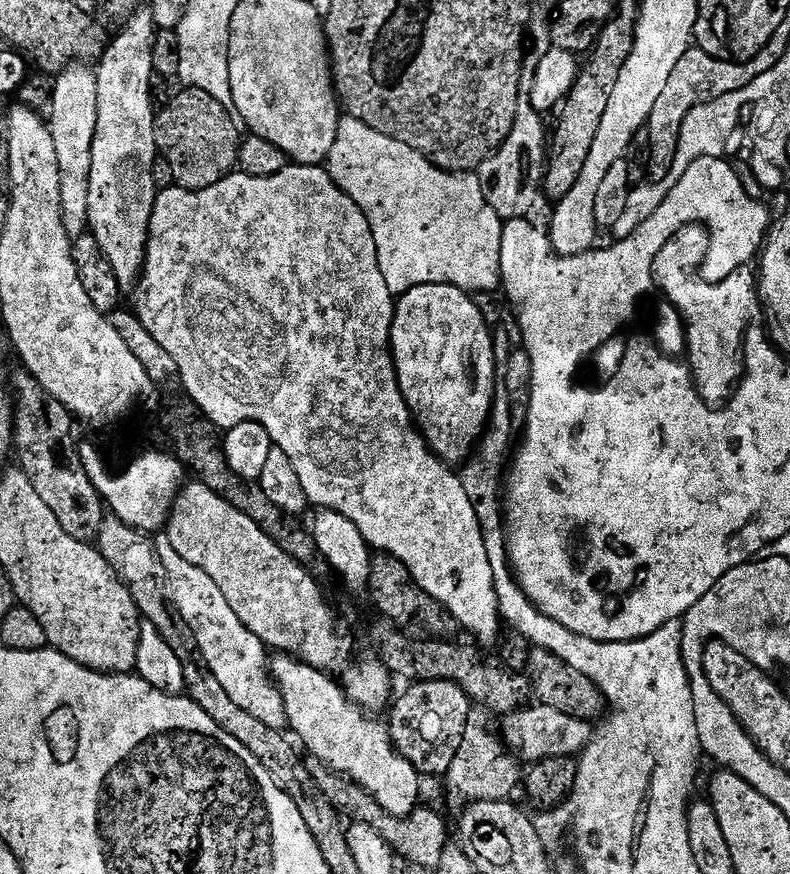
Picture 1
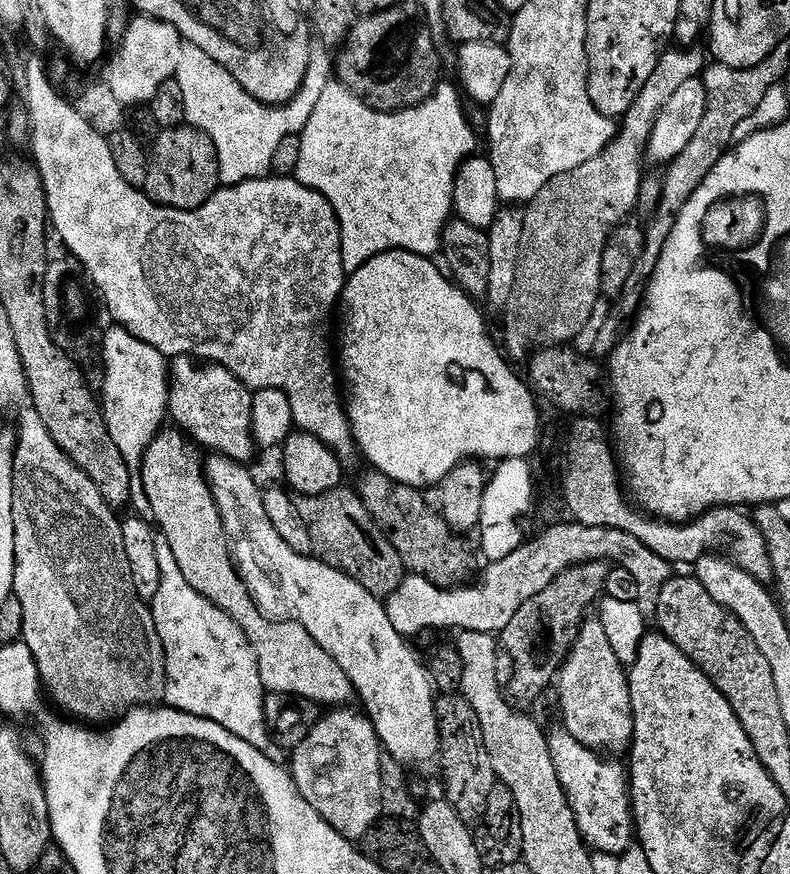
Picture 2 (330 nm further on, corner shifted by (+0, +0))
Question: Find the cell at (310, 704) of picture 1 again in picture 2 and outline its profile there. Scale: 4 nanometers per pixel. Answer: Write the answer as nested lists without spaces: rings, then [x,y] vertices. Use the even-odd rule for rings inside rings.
[[[179,430],[161,431],[153,438],[152,443],[148,445],[146,454],[144,455],[144,462],[138,469],[138,480],[144,483],[144,496],[148,499],[148,508],[152,511],[151,519],[154,521],[155,527],[158,529],[159,535],[166,538],[166,542],[170,542],[170,550],[174,550],[174,559],[178,562],[178,570],[182,570],[182,578],[186,578],[186,582],[190,582],[190,586],[194,586],[194,590],[198,590],[198,594],[202,594],[202,598],[206,598],[214,604],[214,606],[221,608],[230,618],[234,618],[234,622],[238,622],[238,626],[246,634],[246,638],[252,643],[252,649],[256,655],[258,662],[258,670],[260,677],[264,683],[265,689],[269,693],[281,692],[287,696],[297,696],[300,700],[313,700],[315,704],[321,706],[344,706],[349,703],[348,699],[353,699],[354,693],[352,691],[352,683],[350,678],[346,678],[346,670],[342,670],[342,666],[338,666],[338,662],[334,662],[334,658],[330,658],[330,654],[326,654],[326,650],[322,650],[322,646],[318,646],[318,642],[314,642],[314,638],[310,638],[310,634],[300,624],[296,622],[282,622],[281,624],[274,623],[273,620],[268,620],[262,615],[256,604],[252,601],[252,596],[246,590],[246,586],[240,581],[240,574],[236,571],[236,565],[232,563],[232,553],[230,545],[226,538],[226,530],[222,526],[222,514],[218,514],[218,506],[214,502],[214,494],[208,485],[208,478],[204,474],[204,464],[202,460],[196,457],[197,449],[193,447],[187,436]]]

